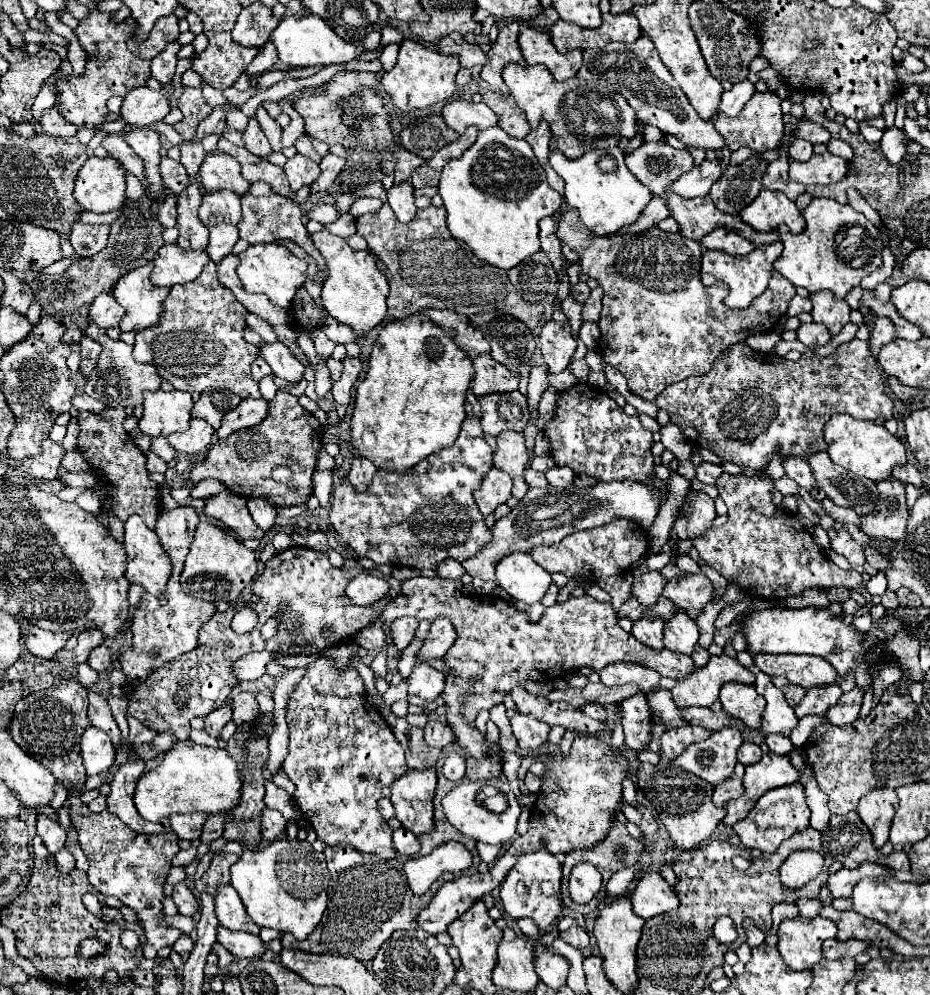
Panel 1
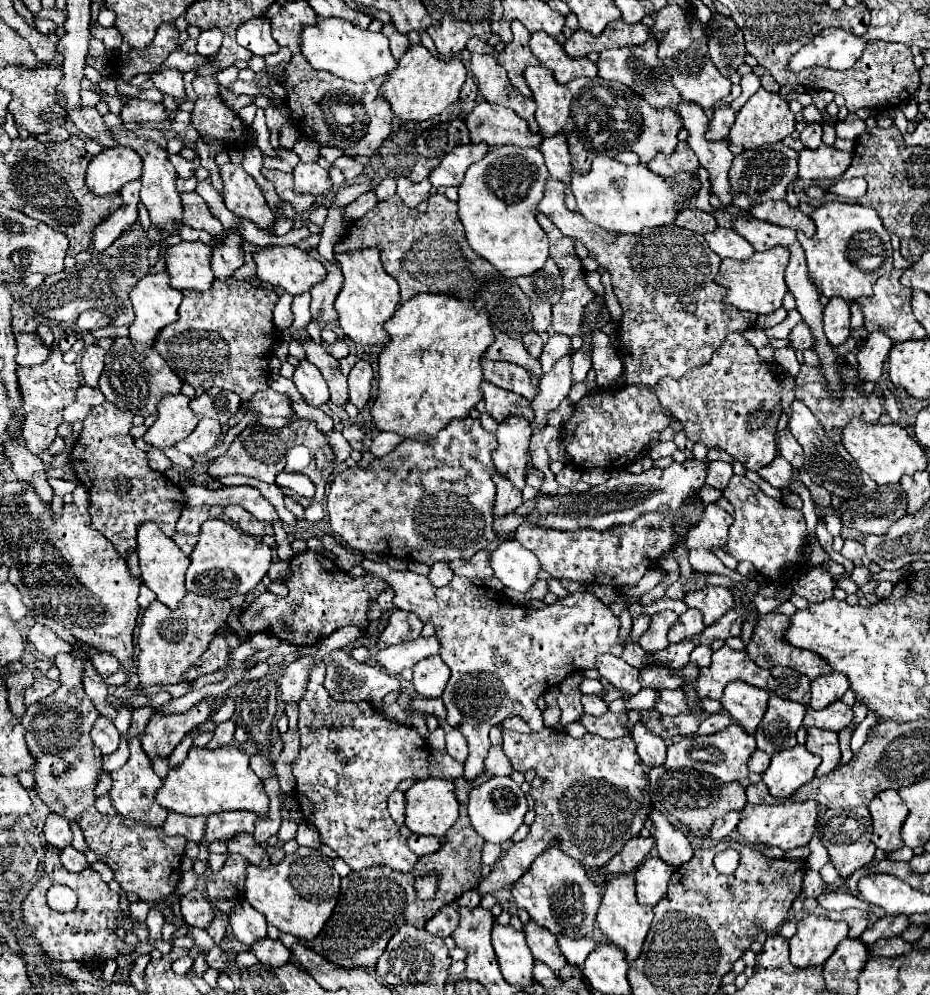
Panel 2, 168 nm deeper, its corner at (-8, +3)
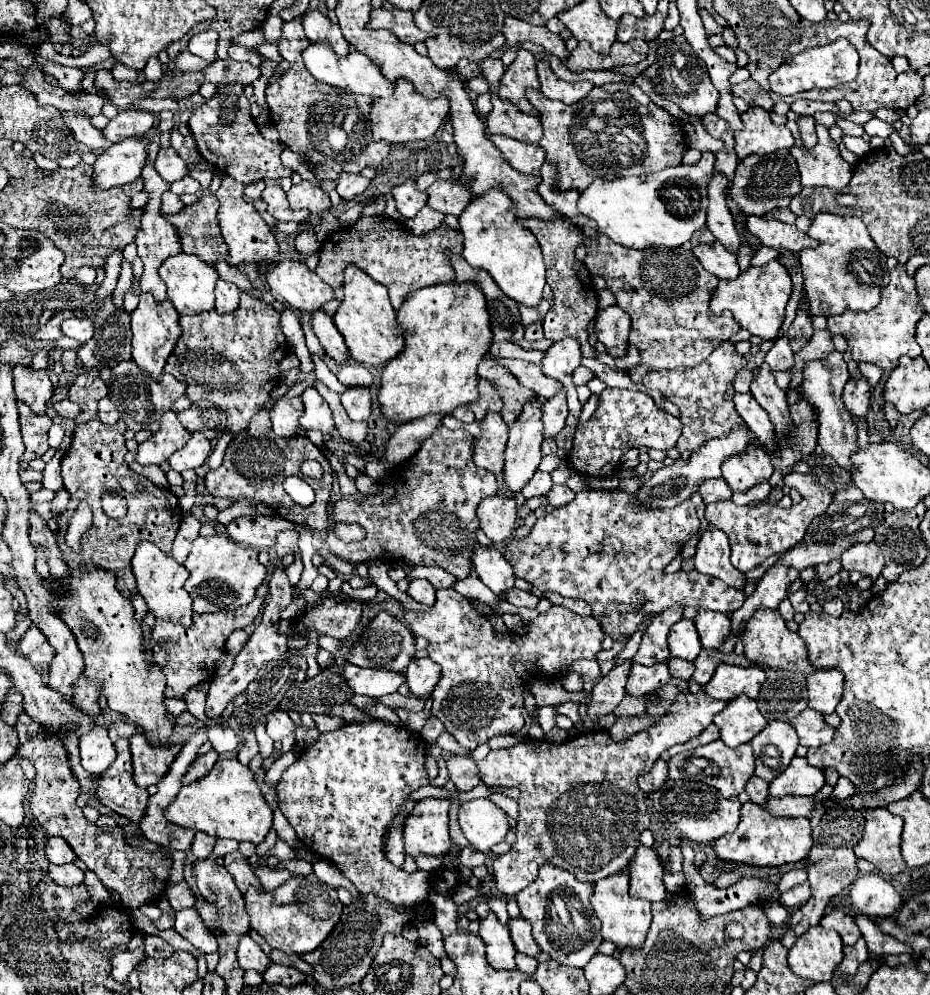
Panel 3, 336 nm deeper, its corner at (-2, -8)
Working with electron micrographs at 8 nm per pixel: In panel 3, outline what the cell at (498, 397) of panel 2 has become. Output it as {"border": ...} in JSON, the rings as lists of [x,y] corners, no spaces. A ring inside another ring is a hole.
{"border":[[[481,379],[479,381],[479,399],[469,405],[475,419],[483,419],[485,411],[501,411],[501,407],[503,407],[503,401],[501,401],[499,393],[493,389],[493,385],[487,379]]]}

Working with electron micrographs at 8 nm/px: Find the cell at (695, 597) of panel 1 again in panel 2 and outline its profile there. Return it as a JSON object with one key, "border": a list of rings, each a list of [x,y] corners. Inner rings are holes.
{"border":[[[707,586],[699,592],[687,592],[683,596],[683,602],[691,608],[699,608],[703,612],[703,622],[707,626],[719,620],[727,610],[735,606],[733,594],[723,586]]]}

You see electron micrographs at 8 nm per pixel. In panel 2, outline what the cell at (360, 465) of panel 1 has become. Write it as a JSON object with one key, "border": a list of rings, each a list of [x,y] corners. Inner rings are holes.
{"border":[[[381,432],[381,434],[371,442],[369,452],[371,452],[375,458],[383,458],[383,456],[385,456],[385,454],[389,454],[397,444],[401,444],[401,438],[399,438],[397,434]]]}

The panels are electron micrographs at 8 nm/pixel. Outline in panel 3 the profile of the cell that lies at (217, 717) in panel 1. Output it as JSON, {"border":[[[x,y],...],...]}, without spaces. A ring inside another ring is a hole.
{"border":[[[209,751],[207,755],[201,755],[201,757],[197,757],[193,763],[191,763],[191,767],[189,767],[189,771],[185,773],[185,777],[183,777],[183,785],[189,785],[189,783],[193,783],[193,781],[197,781],[197,779],[201,779],[201,777],[205,777],[211,769],[213,769],[213,765],[215,765],[215,761],[217,761],[217,753],[215,751]]]}

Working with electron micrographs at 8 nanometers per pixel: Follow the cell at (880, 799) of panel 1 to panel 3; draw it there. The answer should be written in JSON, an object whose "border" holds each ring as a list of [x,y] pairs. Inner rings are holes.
{"border":[[[887,809],[865,811],[865,831],[863,831],[861,843],[855,847],[855,855],[859,859],[873,863],[887,877],[903,873],[907,865],[901,857],[901,831],[903,831],[903,819],[891,815]]]}

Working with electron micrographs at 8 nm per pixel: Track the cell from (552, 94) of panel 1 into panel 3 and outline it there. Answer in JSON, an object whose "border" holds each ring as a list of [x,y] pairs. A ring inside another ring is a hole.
{"border":[[[595,87],[587,99],[581,99],[579,103],[573,103],[573,105],[565,105],[559,101],[545,99],[545,95],[531,89],[527,93],[527,99],[539,111],[539,117],[543,123],[545,133],[543,133],[539,145],[547,151],[547,161],[555,165],[555,181],[553,181],[555,191],[569,191],[569,189],[583,191],[585,187],[589,187],[589,183],[595,179],[595,175],[601,173],[603,169],[611,169],[611,173],[615,177],[647,175],[653,171],[661,171],[665,167],[679,165],[687,151],[683,123],[655,103],[651,103],[651,105],[637,103],[629,93],[621,93],[621,91],[607,93],[599,87]]]}

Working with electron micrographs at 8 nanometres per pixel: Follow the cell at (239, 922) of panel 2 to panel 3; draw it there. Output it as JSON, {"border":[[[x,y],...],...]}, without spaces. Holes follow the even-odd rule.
{"border":[[[245,935],[239,943],[239,949],[237,949],[237,961],[239,961],[239,967],[243,971],[249,971],[249,969],[255,969],[257,973],[265,973],[265,969],[269,967],[269,957],[261,951],[261,947],[249,937]]]}

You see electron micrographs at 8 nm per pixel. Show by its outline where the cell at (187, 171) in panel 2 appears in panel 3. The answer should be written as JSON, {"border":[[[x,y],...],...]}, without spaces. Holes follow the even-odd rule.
{"border":[[[173,147],[159,149],[157,161],[155,161],[155,169],[169,183],[173,183],[177,179],[183,179],[187,175],[187,165],[185,165],[185,161],[179,157],[179,153]]]}

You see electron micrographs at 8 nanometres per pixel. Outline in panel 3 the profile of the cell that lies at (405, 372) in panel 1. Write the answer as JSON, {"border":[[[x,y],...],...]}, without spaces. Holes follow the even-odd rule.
{"border":[[[457,281],[417,289],[407,295],[405,303],[397,311],[397,321],[399,325],[405,327],[405,349],[401,355],[391,359],[383,371],[379,403],[385,417],[391,421],[405,423],[423,417],[427,413],[451,413],[461,405],[477,401],[479,397],[477,365],[481,363],[483,355],[489,351],[493,343],[483,291],[475,283],[457,283]]]}

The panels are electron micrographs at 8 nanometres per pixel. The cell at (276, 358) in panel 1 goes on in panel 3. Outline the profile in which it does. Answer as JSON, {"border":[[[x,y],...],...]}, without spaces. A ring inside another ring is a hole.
{"border":[[[315,387],[305,389],[301,399],[305,403],[305,413],[299,419],[301,427],[305,427],[307,431],[315,429],[315,431],[321,431],[321,433],[331,433],[335,429],[331,409],[329,409],[327,401],[315,391]]]}

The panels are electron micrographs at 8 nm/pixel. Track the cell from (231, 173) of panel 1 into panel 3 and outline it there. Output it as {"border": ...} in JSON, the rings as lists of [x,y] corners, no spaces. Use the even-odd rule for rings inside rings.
{"border":[[[225,175],[219,191],[215,193],[219,203],[221,203],[221,207],[219,207],[219,227],[221,227],[225,243],[229,245],[227,263],[231,267],[237,267],[241,263],[257,263],[257,265],[275,263],[275,257],[279,255],[279,245],[275,241],[275,235],[269,229],[269,225],[261,219],[261,215],[255,211],[255,207],[243,201],[243,189],[245,189],[245,185],[241,185],[235,179],[229,179]]]}

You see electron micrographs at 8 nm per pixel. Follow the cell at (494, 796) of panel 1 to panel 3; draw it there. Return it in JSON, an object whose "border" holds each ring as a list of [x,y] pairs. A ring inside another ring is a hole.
{"border":[[[485,797],[459,807],[459,825],[469,843],[483,853],[489,853],[495,843],[501,843],[509,831],[507,815]]]}

